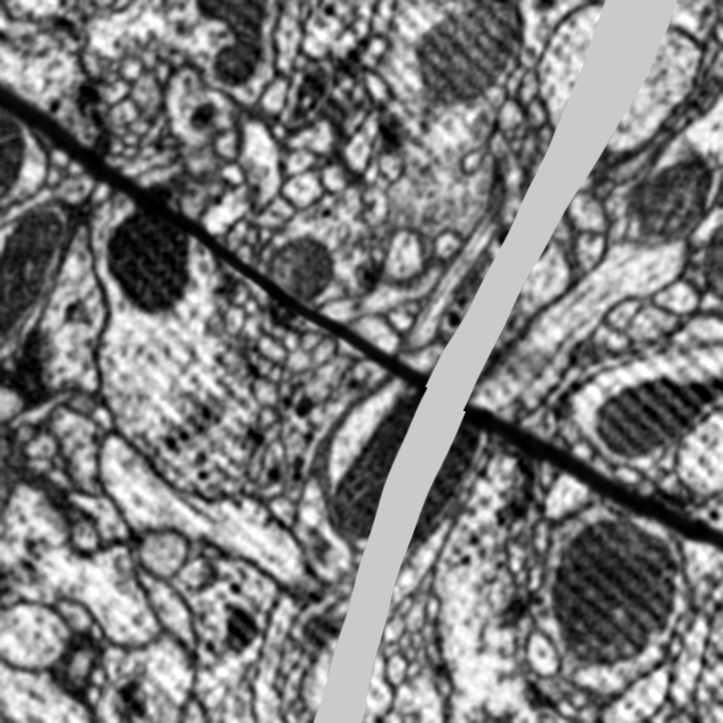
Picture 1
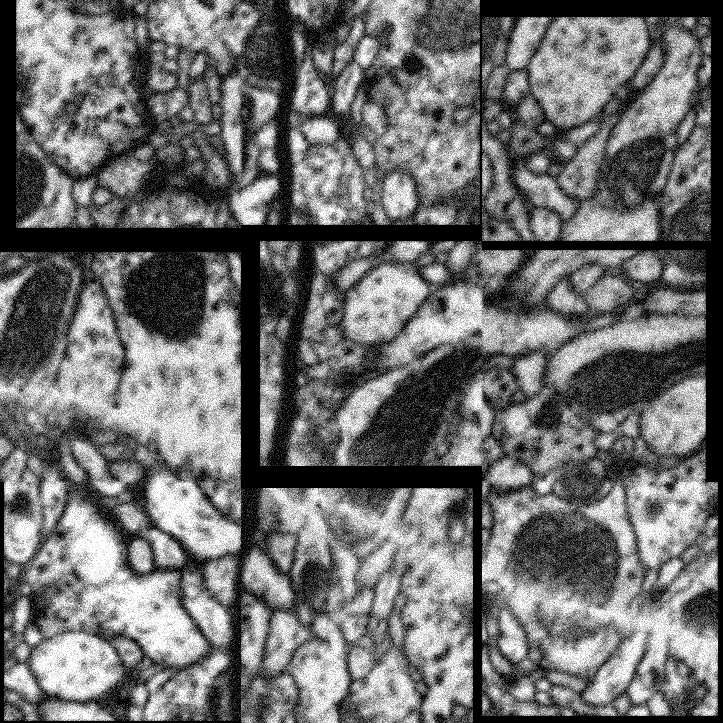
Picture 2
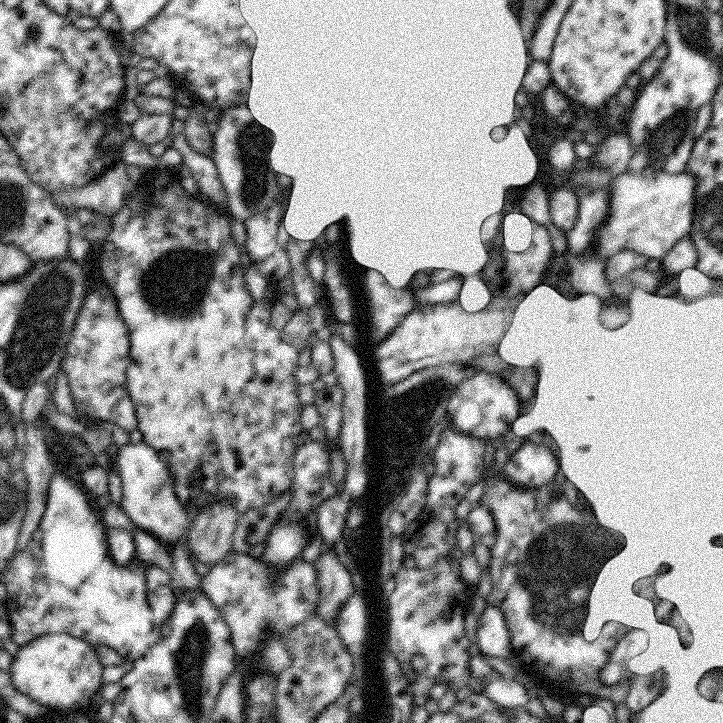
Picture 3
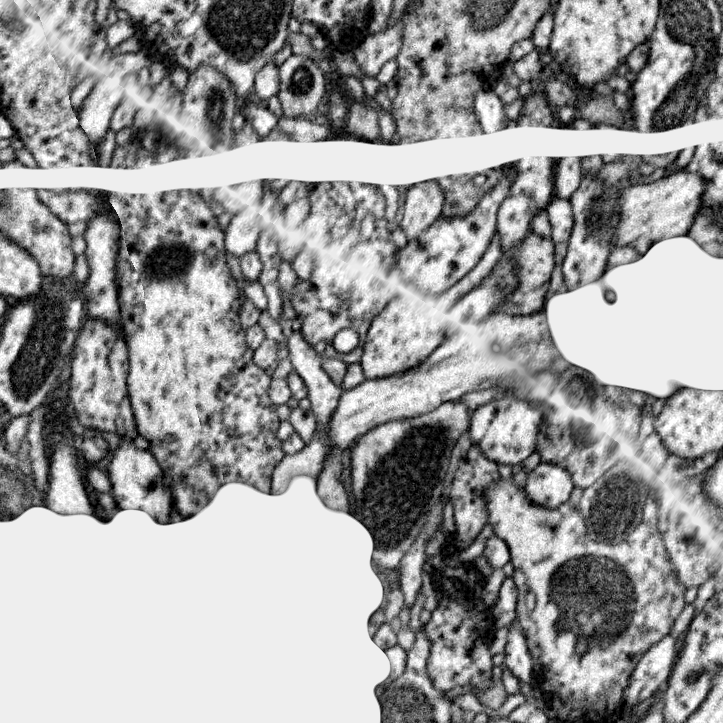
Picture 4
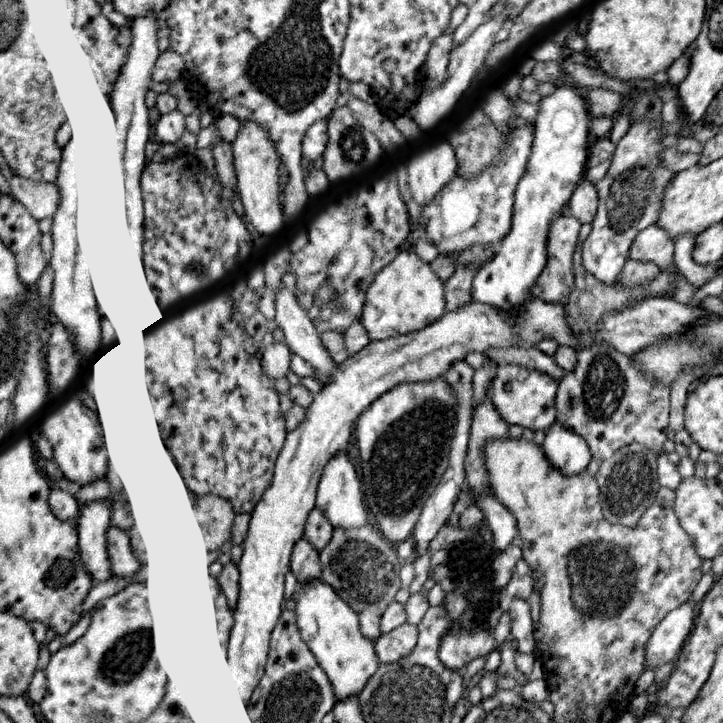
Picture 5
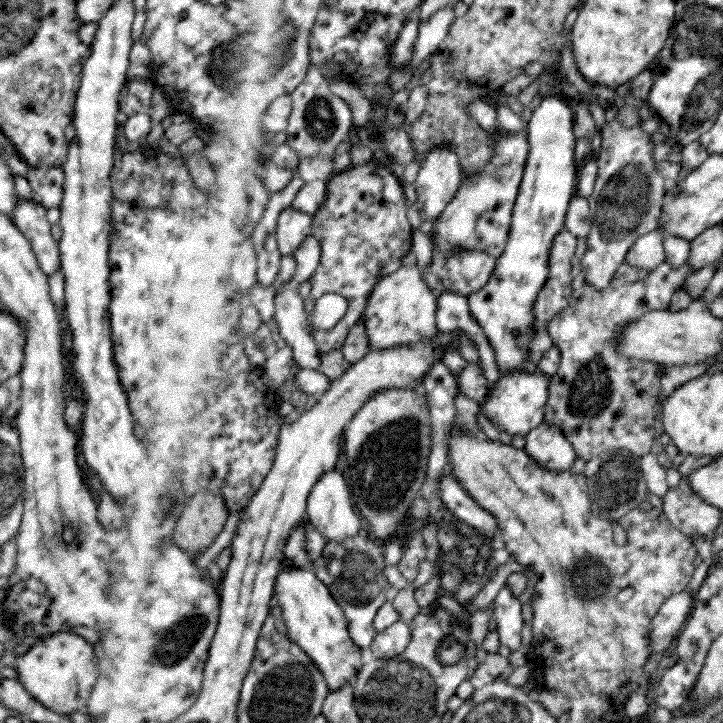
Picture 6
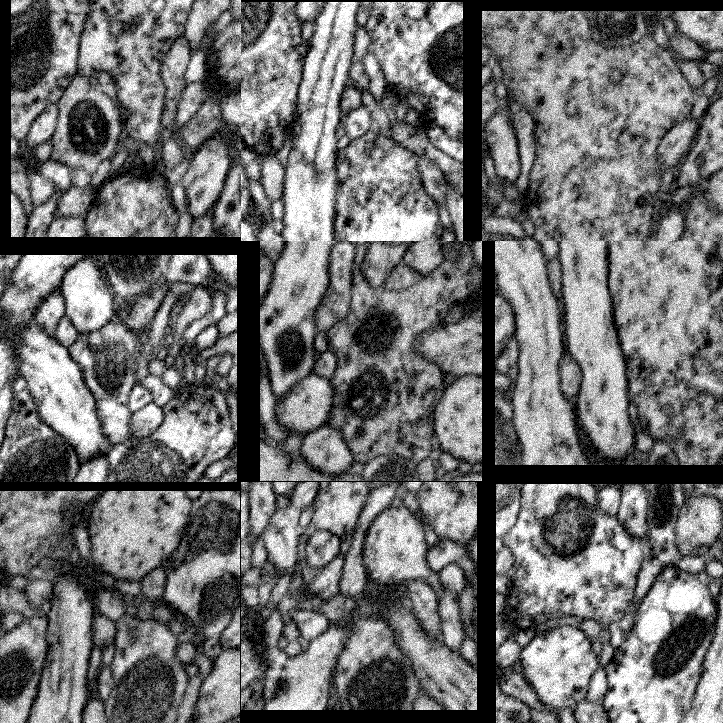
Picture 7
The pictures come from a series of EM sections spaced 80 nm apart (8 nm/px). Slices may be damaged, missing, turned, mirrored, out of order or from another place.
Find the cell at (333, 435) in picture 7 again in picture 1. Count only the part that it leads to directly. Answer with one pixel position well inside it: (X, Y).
(568, 493)

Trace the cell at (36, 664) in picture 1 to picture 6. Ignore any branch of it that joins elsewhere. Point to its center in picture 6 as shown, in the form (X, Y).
(61, 671)

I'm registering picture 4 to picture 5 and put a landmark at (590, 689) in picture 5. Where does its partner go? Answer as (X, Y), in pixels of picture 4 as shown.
(583, 709)

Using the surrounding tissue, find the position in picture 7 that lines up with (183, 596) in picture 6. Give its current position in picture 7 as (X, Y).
(678, 608)

